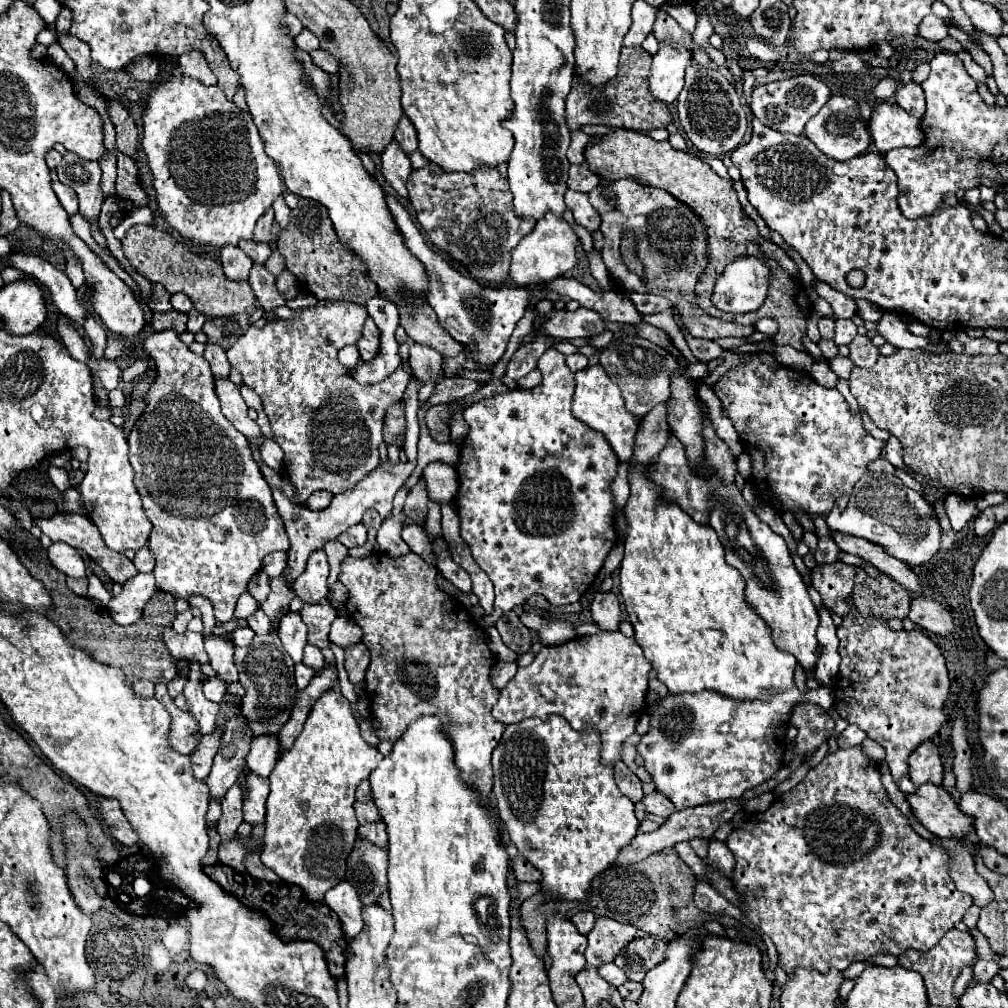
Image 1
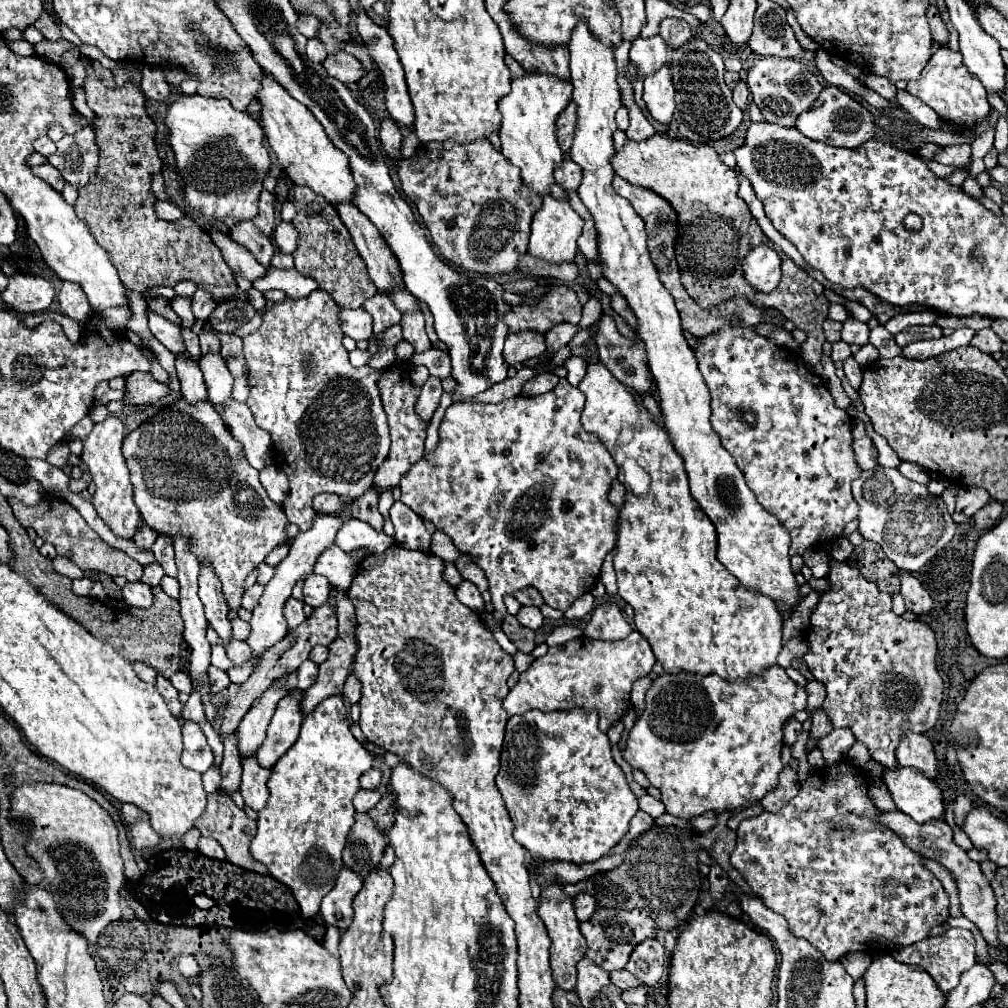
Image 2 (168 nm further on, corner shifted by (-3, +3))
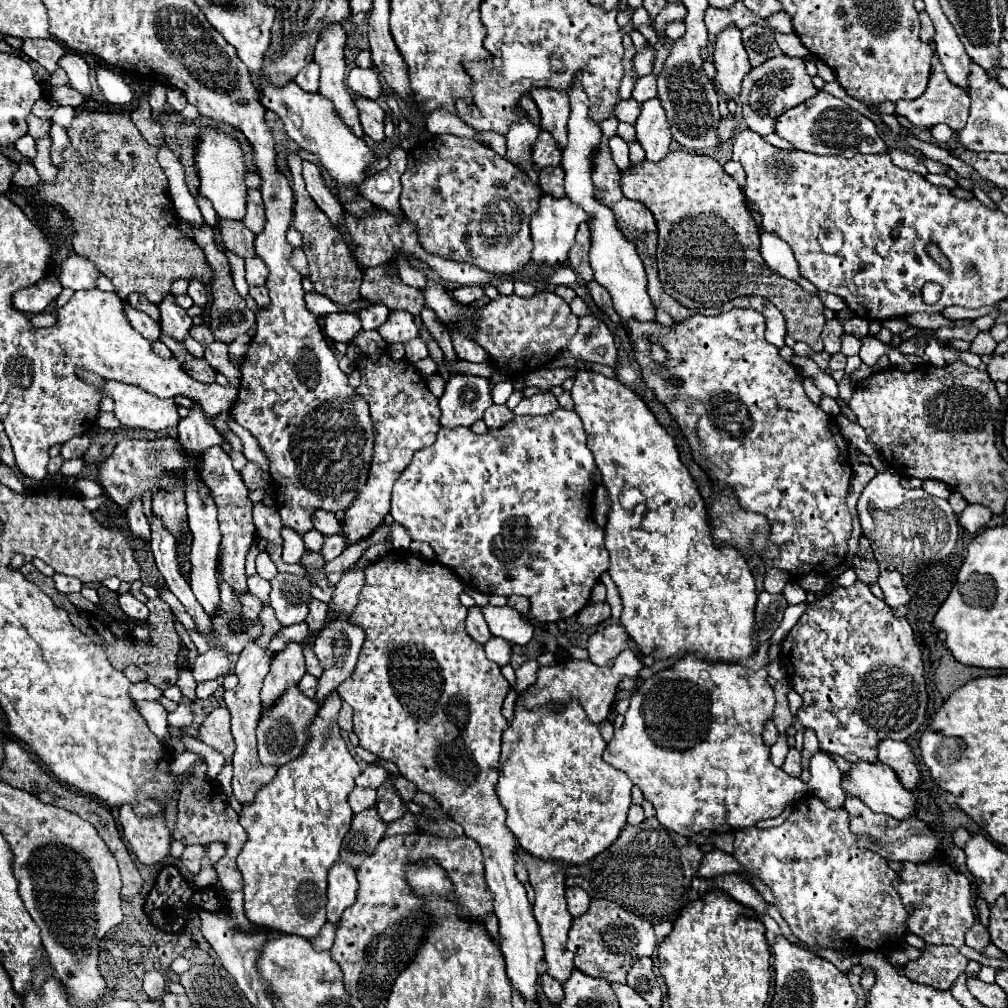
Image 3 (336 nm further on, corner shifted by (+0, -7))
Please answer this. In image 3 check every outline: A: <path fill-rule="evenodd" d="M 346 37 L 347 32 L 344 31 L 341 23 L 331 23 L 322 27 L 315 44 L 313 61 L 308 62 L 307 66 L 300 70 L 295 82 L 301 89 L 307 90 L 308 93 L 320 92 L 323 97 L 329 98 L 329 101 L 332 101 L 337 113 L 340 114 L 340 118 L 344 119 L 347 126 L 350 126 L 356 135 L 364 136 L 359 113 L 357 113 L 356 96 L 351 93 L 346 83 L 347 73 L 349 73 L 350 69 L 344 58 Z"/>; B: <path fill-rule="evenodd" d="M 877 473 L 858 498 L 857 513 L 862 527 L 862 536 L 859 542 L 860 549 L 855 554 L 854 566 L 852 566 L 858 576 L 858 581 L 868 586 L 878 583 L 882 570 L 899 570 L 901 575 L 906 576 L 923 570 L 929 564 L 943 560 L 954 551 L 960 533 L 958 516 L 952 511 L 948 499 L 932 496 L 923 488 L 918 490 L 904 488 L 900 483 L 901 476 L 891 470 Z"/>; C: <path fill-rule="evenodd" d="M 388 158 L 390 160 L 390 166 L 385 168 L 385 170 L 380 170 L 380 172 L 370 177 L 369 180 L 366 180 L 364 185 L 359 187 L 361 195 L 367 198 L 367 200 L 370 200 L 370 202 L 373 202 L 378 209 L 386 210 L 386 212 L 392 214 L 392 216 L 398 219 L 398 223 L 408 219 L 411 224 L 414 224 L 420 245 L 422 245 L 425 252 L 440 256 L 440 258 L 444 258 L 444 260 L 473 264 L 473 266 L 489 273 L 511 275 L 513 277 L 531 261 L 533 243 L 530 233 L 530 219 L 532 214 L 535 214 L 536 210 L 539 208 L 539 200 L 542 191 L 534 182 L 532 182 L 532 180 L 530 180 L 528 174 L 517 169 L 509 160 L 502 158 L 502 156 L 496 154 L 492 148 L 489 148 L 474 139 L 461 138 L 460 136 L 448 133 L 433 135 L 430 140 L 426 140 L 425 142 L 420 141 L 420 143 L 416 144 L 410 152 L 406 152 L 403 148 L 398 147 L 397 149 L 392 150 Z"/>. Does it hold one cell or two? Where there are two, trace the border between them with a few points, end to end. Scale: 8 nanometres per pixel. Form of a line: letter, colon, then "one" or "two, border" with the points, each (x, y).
A: two, border (313, 61), (320, 71), (318, 91)
B: two, border (862, 535), (867, 538), (875, 560), (882, 569)
C: two, border (407, 152), (406, 165), (399, 178), (400, 192), (398, 197), (398, 203), (405, 218)

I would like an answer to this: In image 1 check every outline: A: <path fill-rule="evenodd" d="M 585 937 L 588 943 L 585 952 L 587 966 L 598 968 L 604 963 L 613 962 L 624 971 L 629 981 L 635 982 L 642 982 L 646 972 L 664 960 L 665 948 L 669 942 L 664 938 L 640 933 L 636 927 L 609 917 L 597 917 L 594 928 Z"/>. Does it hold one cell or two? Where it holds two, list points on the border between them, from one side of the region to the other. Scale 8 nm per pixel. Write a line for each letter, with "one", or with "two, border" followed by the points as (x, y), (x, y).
A: two, border (639, 933), (615, 955), (613, 961)

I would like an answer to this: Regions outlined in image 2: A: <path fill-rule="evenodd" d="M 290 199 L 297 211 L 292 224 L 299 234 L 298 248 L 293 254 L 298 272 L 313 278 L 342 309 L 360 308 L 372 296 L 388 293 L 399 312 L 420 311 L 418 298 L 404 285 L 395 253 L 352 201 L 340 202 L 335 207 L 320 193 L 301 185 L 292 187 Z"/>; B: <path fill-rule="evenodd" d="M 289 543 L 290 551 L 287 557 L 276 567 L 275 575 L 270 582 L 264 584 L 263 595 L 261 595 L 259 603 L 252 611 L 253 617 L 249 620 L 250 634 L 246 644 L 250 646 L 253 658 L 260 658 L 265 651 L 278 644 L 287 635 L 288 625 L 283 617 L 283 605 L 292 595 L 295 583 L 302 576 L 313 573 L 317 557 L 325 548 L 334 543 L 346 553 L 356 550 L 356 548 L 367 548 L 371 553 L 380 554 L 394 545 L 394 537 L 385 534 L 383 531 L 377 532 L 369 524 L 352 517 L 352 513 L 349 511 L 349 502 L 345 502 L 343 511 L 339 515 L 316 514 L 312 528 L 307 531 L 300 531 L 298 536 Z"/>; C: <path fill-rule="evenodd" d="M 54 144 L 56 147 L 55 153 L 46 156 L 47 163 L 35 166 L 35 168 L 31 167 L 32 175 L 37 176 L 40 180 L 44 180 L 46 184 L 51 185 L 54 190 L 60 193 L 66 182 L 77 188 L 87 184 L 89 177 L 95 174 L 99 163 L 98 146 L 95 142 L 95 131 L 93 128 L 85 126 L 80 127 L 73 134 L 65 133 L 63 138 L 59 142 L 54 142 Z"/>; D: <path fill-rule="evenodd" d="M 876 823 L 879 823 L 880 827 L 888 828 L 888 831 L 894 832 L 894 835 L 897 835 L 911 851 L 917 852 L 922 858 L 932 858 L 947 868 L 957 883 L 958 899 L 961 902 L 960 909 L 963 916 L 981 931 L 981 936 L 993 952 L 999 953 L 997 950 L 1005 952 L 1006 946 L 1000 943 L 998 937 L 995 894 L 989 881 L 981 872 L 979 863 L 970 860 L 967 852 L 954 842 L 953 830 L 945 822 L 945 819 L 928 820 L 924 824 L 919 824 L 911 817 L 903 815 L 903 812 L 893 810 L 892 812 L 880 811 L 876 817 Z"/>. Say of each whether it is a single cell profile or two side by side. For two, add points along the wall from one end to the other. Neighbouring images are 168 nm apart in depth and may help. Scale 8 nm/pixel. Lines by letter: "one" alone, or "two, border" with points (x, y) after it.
A: two, border (336, 207), (335, 211), (346, 227), (355, 250), (365, 264), (367, 275), (378, 292)
B: two, border (352, 517), (346, 519), (339, 526), (335, 532), (334, 543)
C: two, border (47, 163), (53, 166), (66, 181)
D: one

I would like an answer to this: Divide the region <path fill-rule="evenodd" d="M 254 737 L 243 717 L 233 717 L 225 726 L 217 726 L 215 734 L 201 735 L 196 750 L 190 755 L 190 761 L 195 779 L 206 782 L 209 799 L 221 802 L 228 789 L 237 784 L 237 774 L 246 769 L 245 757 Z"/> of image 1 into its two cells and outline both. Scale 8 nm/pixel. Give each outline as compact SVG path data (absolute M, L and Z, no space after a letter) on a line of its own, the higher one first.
M233 717L223 726L219 750L205 779L209 799L221 802L228 789L237 784L237 774L246 769L245 757L254 737L243 717Z
M217 726L215 734L201 735L196 750L190 755L191 769L197 781L205 781L212 770L221 744L223 726Z

